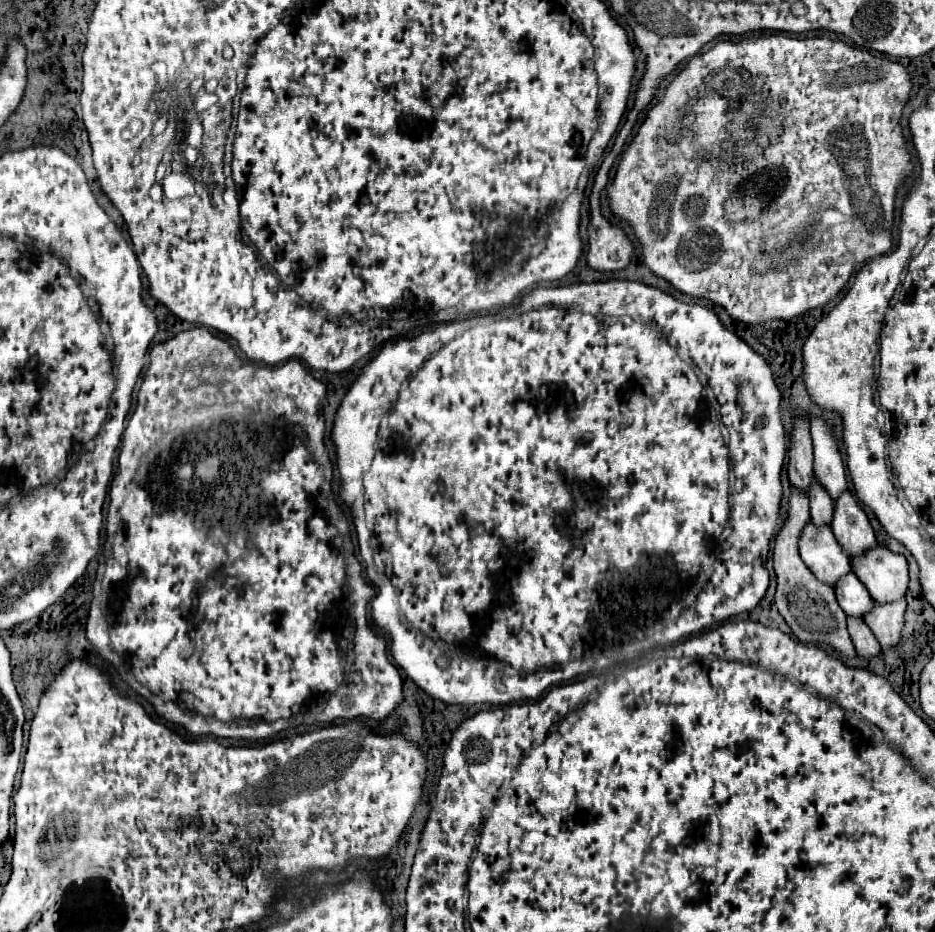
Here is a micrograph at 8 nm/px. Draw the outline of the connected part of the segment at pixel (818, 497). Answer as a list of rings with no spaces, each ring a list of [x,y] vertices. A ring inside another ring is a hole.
[[[818,481],[810,487],[810,513],[812,513],[812,523],[816,527],[822,525],[832,525],[832,515],[834,515],[834,501],[826,491],[820,487]]]

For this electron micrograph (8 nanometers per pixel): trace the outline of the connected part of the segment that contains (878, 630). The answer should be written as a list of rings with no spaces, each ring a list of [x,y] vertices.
[[[894,601],[890,605],[876,603],[870,617],[864,619],[884,651],[894,649],[902,641],[904,613],[906,613],[906,601]]]

